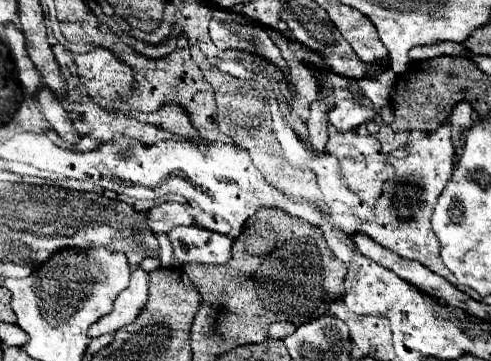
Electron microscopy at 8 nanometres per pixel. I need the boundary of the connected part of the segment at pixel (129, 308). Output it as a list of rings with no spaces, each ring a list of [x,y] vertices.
[[[137,269],[131,273],[131,283],[125,291],[119,293],[119,297],[113,303],[113,311],[107,313],[105,317],[97,319],[97,323],[93,323],[87,331],[89,337],[99,337],[105,333],[115,333],[119,327],[129,325],[139,309],[143,307],[143,303],[147,301],[147,273]]]

